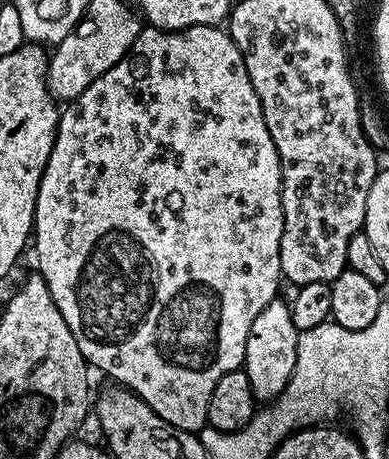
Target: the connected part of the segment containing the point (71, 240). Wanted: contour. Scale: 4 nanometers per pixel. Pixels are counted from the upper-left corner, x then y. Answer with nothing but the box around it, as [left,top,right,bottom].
[31,25,283,433]

